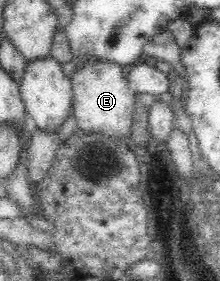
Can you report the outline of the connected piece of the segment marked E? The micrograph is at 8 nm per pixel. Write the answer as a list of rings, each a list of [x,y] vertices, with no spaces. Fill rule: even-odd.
[[[93,60],[93,61],[87,61],[86,64],[77,64],[82,65],[82,67],[79,67],[75,71],[75,75],[72,79],[72,113],[73,117],[75,117],[75,121],[77,121],[77,128],[80,130],[80,132],[83,132],[87,135],[90,135],[91,133],[99,133],[101,135],[105,135],[107,137],[115,137],[115,139],[123,139],[127,138],[130,134],[130,128],[131,128],[131,118],[133,116],[133,103],[135,100],[134,94],[129,91],[128,88],[128,81],[126,80],[126,68],[122,67],[119,64],[115,64],[111,61],[103,61],[103,60]]]

